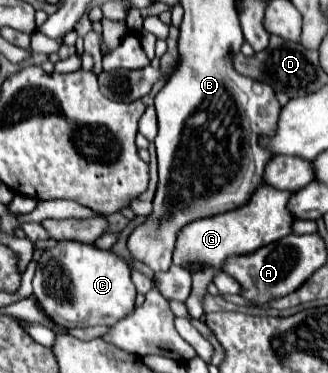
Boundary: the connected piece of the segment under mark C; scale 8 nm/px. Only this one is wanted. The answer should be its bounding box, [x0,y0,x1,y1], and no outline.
[33,241,135,327]

